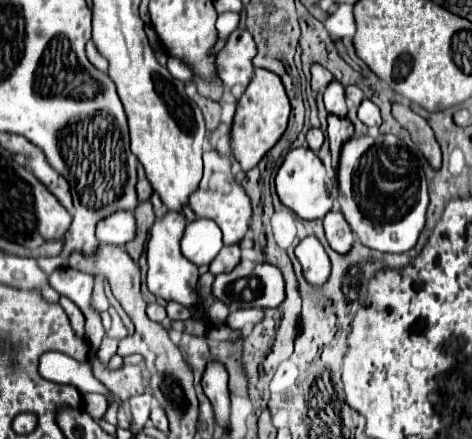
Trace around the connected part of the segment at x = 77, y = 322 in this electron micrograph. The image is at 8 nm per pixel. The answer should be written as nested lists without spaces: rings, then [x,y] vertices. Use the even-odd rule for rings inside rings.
[[[60,297],[60,305],[66,311],[66,315],[68,315],[74,331],[78,335],[84,335],[84,315],[82,315],[82,311],[72,301],[68,301],[68,297]]]

